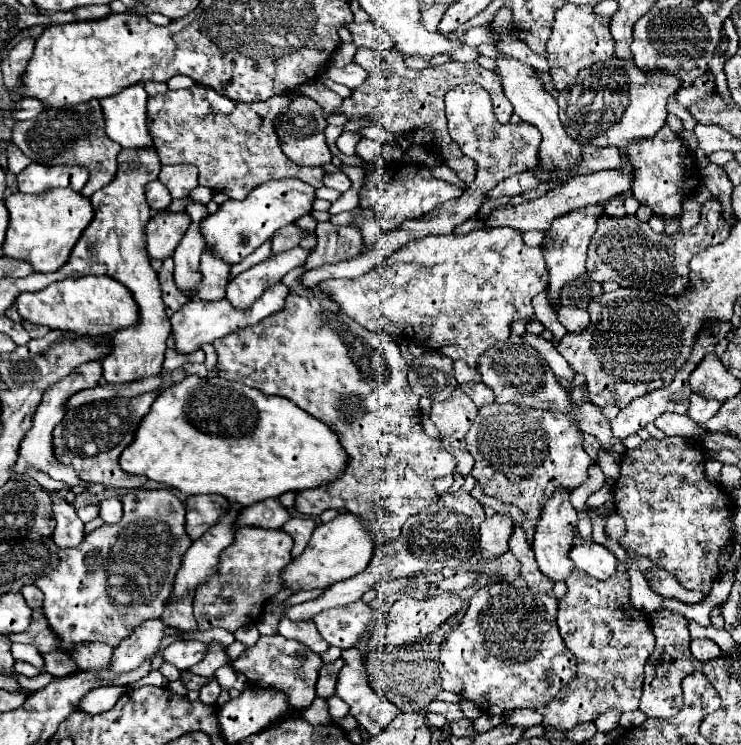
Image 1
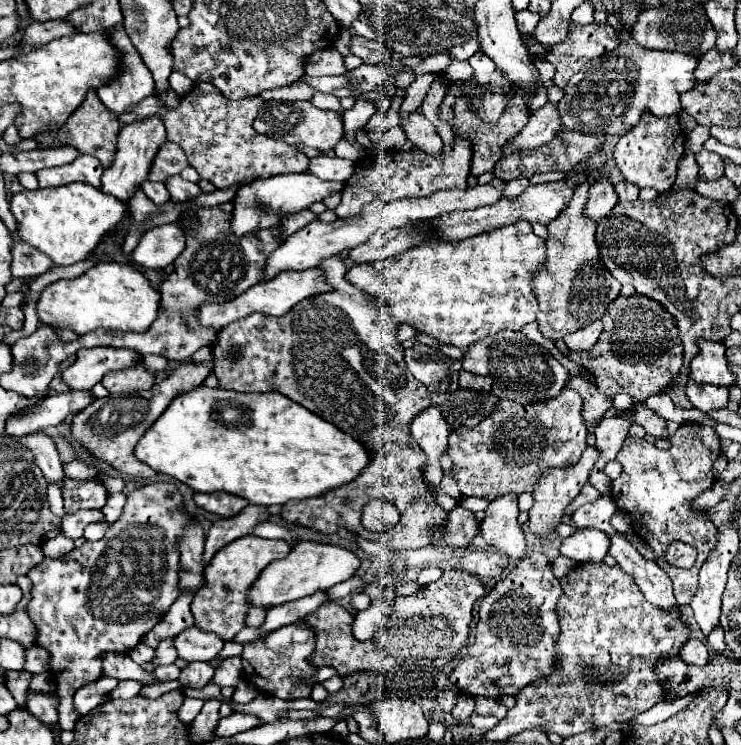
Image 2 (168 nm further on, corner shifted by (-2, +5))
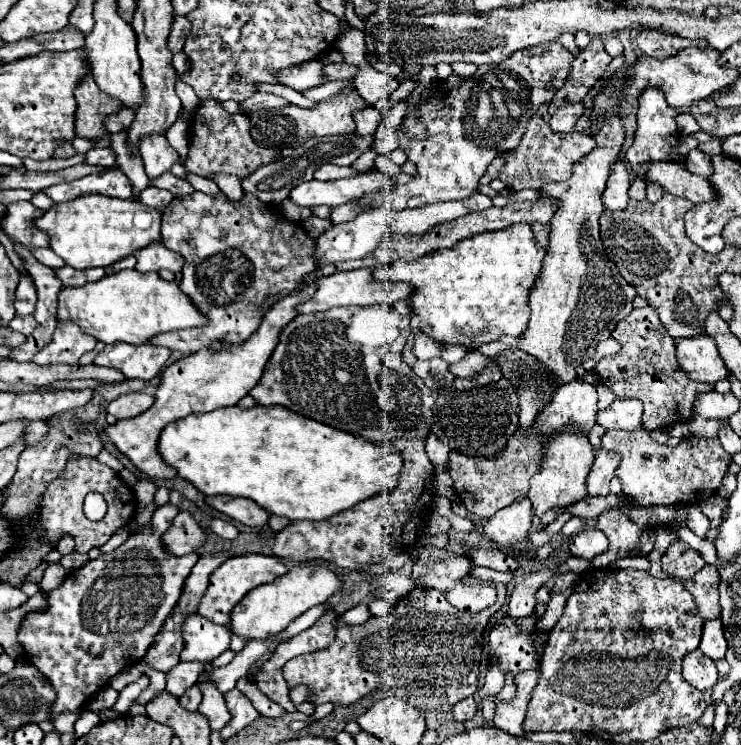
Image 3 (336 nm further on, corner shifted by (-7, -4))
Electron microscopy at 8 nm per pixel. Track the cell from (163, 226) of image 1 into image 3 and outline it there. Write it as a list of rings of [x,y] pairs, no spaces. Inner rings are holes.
[[[152,243],[144,249],[140,249],[136,259],[138,259],[136,269],[140,273],[160,271],[160,269],[170,269],[170,271],[178,273],[178,271],[182,271],[182,265],[184,265],[184,259],[178,253],[166,249],[162,243]]]

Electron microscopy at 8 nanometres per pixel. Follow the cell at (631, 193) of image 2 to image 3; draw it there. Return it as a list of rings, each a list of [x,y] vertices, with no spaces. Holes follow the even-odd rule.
[[[634,177],[634,179],[632,179],[630,199],[636,199],[636,201],[646,199],[646,181],[644,181],[644,179],[640,179],[640,177]]]

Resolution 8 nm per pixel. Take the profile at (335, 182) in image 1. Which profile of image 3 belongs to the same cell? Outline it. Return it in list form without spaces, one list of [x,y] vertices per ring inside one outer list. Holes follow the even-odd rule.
[[[324,163],[324,165],[320,165],[320,167],[316,169],[314,177],[316,177],[318,181],[330,181],[330,179],[350,177],[352,173],[356,173],[356,169],[352,169],[352,167],[336,167],[336,165],[332,165],[332,163]]]

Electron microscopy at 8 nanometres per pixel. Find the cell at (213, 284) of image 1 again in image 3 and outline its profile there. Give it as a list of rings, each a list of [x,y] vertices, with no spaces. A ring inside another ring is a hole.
[[[194,191],[190,197],[174,197],[162,215],[162,243],[184,257],[180,289],[184,289],[194,305],[210,319],[206,327],[166,333],[152,341],[152,345],[184,351],[184,355],[196,353],[200,347],[208,347],[218,339],[226,345],[242,345],[258,329],[264,317],[262,307],[266,299],[280,295],[282,291],[294,291],[308,273],[316,271],[316,261],[312,261],[316,239],[312,239],[302,225],[296,225],[296,221],[286,219],[280,211],[264,205],[258,197],[252,197],[252,193],[244,193],[240,201],[230,201],[222,191],[218,195]]]

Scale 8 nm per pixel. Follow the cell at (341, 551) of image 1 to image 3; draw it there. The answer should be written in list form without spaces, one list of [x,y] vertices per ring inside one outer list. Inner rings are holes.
[[[314,563],[294,565],[286,575],[282,575],[274,583],[266,583],[252,589],[252,593],[248,593],[244,601],[240,601],[236,609],[232,609],[232,625],[228,625],[228,629],[230,633],[244,637],[246,641],[278,635],[288,627],[288,623],[292,623],[304,611],[324,603],[326,597],[334,595],[340,589],[342,579],[334,575],[326,565],[314,565]]]

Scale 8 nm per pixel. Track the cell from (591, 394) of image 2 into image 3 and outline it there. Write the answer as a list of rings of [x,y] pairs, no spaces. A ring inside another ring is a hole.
[[[598,385],[596,389],[598,389],[598,407],[606,409],[616,399],[616,395],[608,387],[604,387],[604,385]]]

